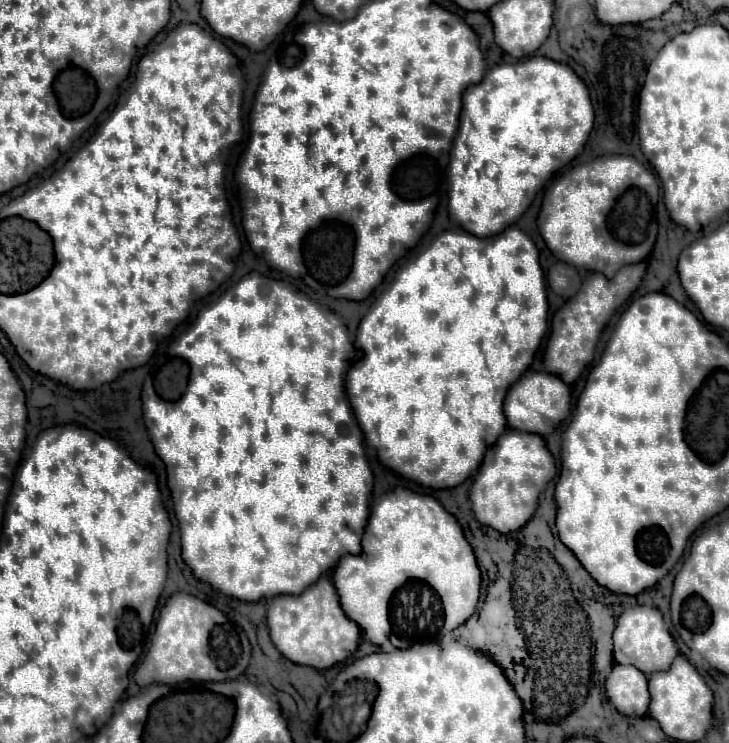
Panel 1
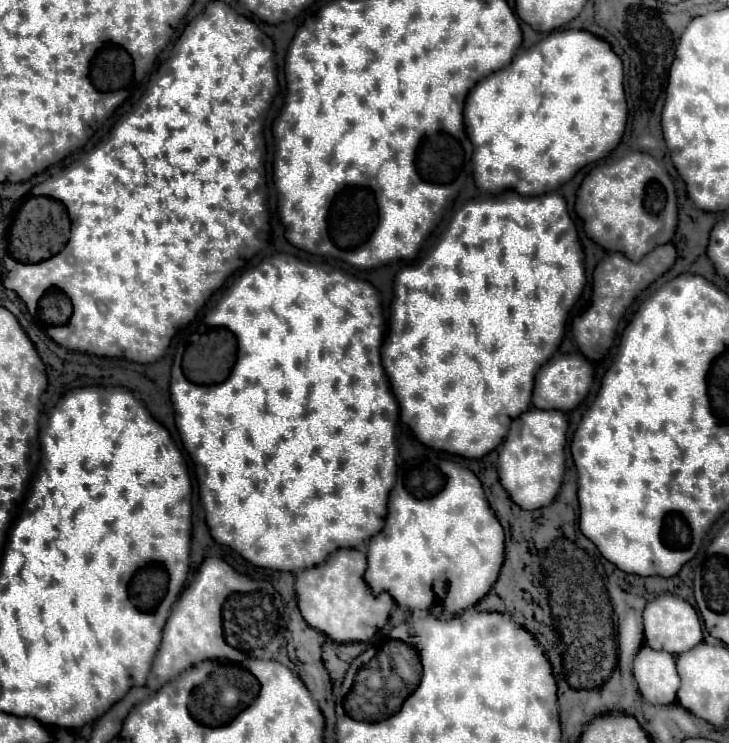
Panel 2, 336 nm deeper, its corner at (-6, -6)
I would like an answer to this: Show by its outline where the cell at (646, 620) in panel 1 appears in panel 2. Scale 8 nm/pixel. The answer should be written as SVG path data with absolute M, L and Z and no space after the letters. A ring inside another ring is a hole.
M661 594L655 600L647 602L643 610L643 626L645 626L645 644L653 650L665 650L673 656L679 656L695 648L703 640L701 622L695 608L673 594Z

